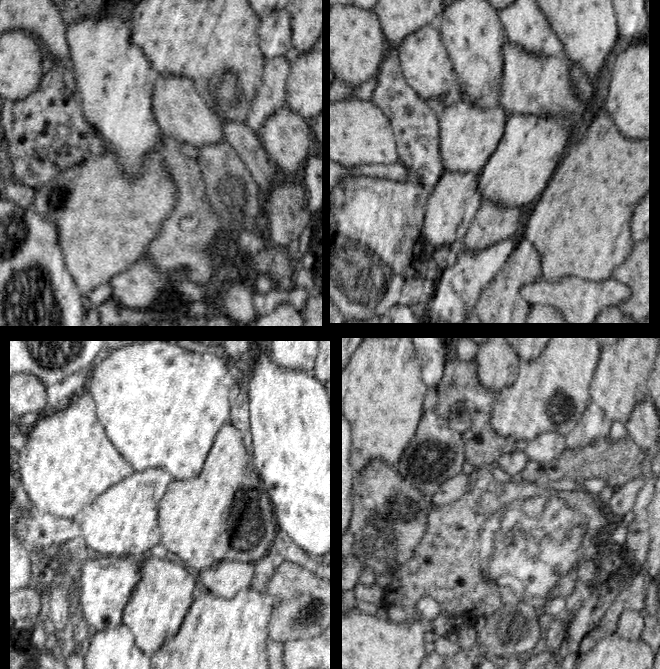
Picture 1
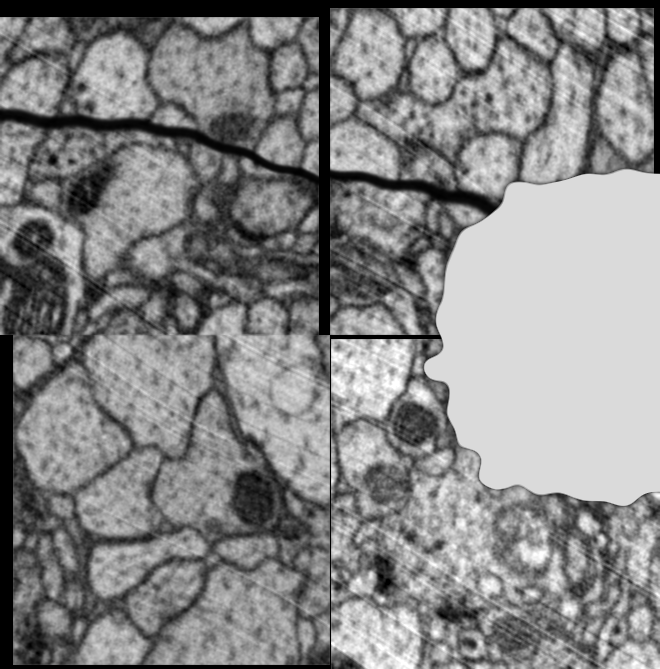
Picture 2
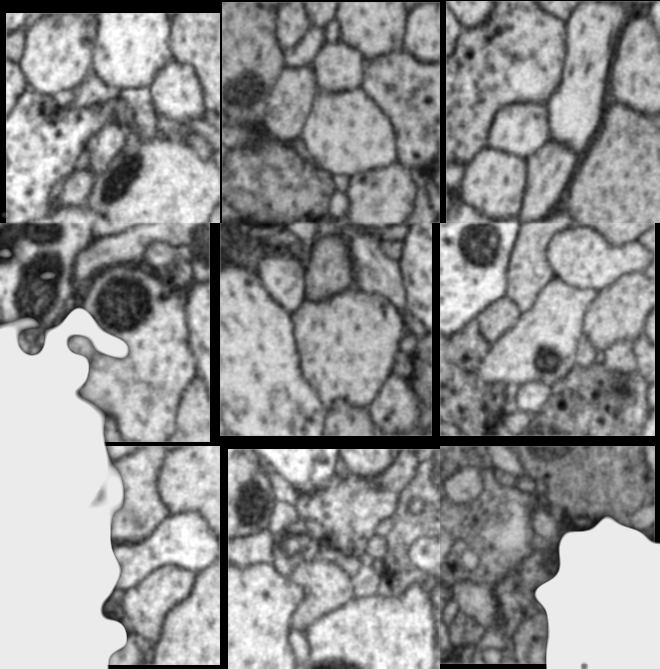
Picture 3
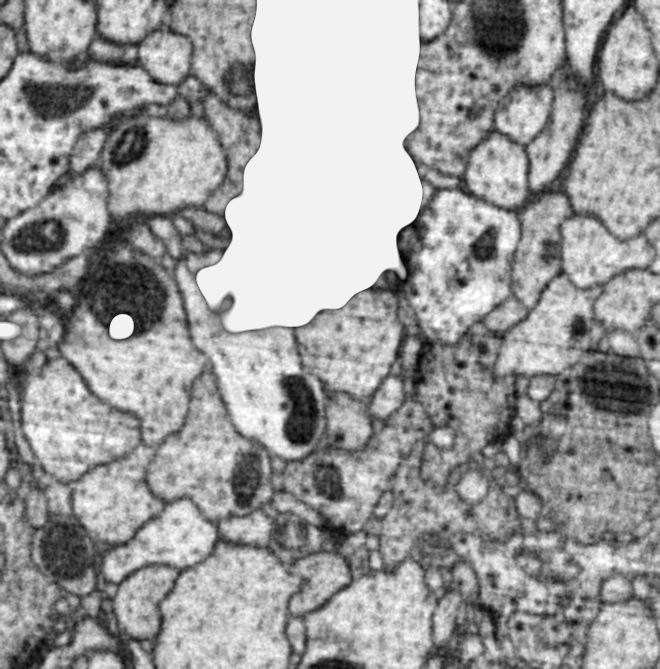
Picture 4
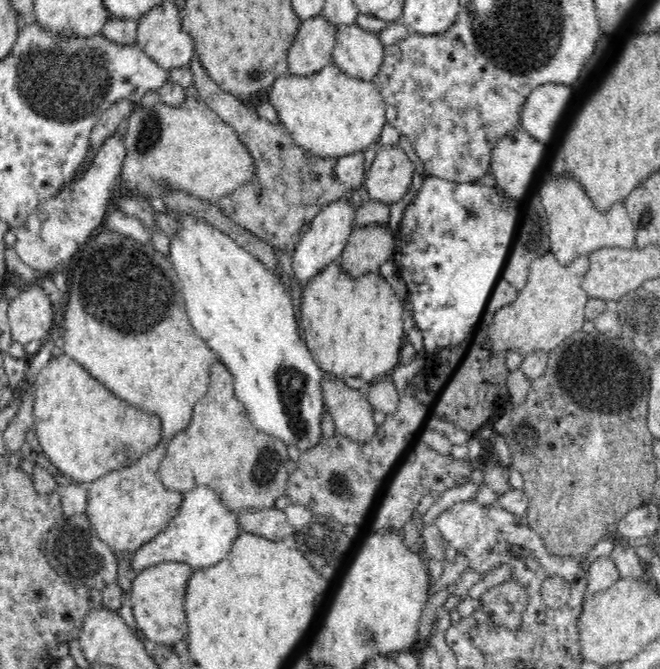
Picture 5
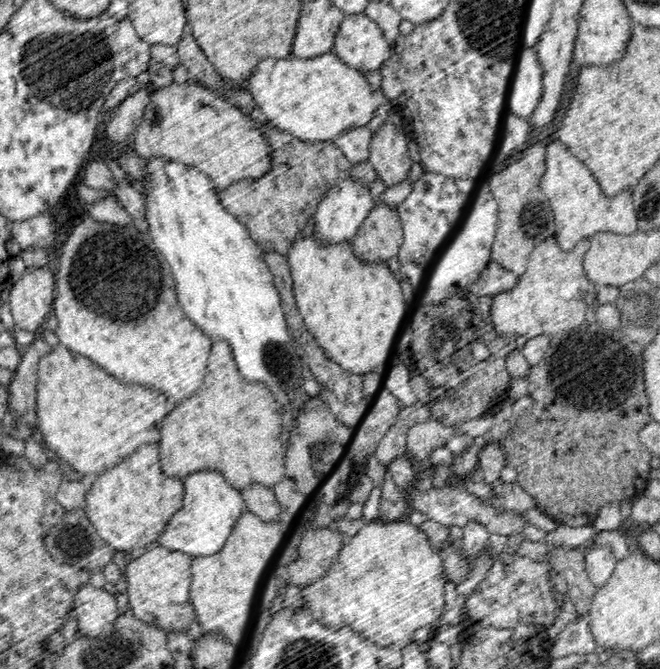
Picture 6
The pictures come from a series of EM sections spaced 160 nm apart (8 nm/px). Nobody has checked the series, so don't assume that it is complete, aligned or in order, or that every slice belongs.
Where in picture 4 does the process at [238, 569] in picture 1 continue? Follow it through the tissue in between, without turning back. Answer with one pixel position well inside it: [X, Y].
[255, 530]

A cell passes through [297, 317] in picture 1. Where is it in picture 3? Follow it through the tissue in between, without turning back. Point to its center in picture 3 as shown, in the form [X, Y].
[282, 273]

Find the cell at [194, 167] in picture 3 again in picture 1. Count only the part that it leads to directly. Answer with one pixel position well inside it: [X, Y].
[102, 216]

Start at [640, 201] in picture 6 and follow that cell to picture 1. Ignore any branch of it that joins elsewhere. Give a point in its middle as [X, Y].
[644, 273]

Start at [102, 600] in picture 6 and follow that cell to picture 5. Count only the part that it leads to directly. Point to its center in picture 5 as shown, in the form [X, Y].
[106, 638]

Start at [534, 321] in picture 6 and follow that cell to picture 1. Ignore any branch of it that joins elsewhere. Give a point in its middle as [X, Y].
[551, 396]

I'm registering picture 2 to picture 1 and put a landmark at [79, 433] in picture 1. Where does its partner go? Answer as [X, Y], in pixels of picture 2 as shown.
[72, 417]

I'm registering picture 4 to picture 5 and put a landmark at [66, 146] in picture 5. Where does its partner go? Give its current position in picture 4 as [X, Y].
[62, 144]

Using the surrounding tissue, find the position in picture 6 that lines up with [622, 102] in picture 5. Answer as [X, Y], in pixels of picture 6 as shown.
[638, 112]

